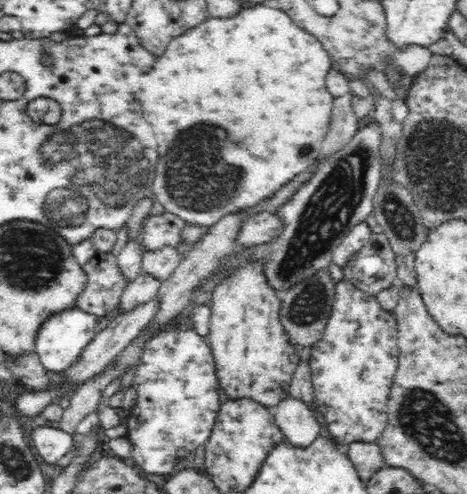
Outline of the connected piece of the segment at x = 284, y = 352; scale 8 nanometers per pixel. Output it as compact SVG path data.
M253 261L237 269L233 275L219 281L211 292L209 304L211 316L208 322L210 332L207 340L215 358L216 376L224 399L251 397L271 409L272 406L276 406L290 396L290 381L297 364L300 363L300 357L289 341L285 328L281 325L279 317L281 300L276 293L277 291L274 291L266 280L262 261Z

